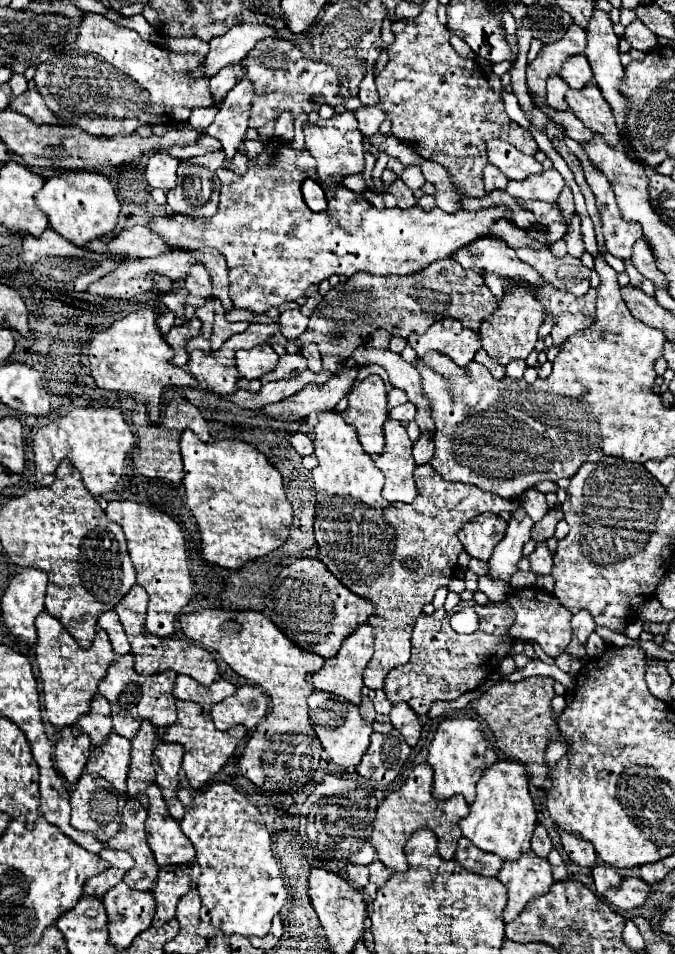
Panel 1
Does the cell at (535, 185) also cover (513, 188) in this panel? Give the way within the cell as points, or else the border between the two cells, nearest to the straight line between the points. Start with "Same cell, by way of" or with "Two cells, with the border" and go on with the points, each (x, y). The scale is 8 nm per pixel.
Same cell, by way of (524, 190)

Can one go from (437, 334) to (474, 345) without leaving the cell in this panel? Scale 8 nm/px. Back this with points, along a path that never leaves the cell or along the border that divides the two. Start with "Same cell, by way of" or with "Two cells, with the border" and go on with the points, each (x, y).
Same cell, by way of (456, 339)

